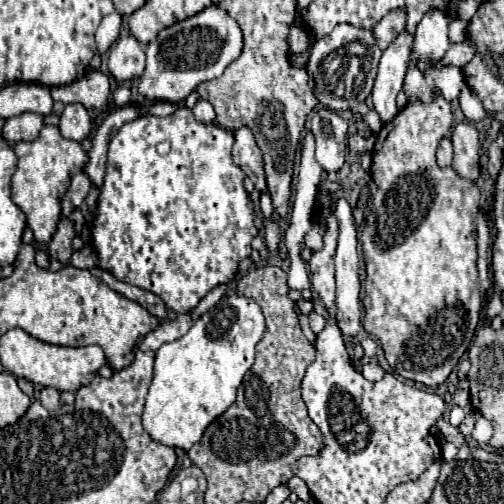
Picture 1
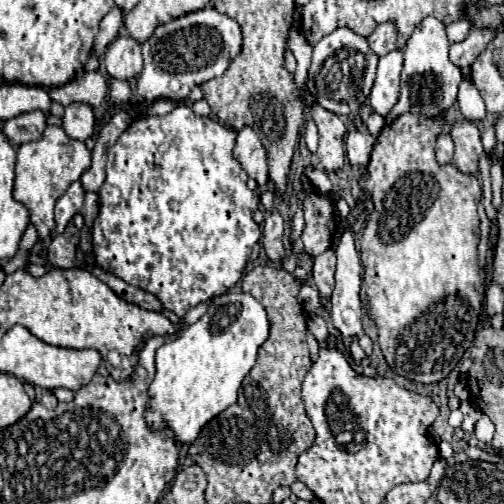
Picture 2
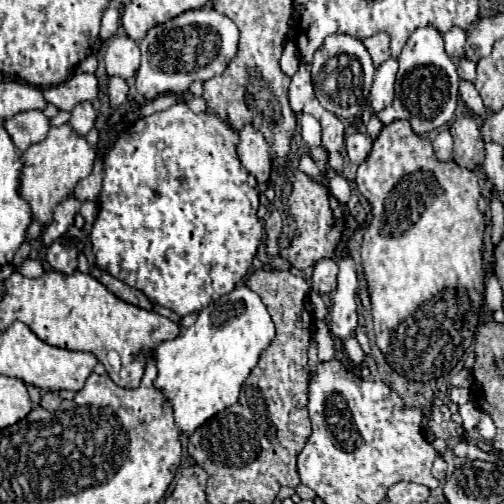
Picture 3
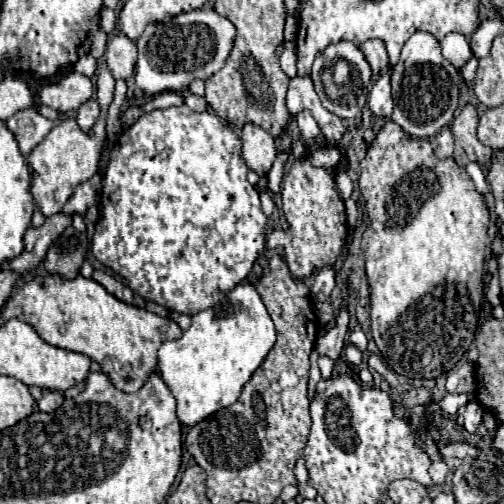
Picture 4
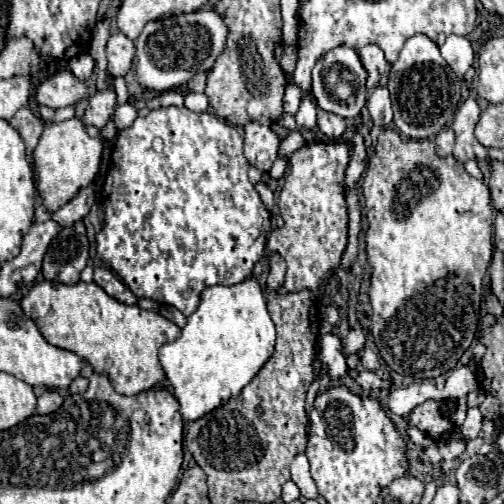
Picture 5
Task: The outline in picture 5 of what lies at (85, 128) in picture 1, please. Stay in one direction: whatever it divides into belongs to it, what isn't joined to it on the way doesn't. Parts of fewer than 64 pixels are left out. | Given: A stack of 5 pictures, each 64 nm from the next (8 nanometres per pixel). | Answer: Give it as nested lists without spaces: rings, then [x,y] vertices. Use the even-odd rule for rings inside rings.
[[[98,90],[90,100],[84,112],[82,122],[92,124],[96,128],[104,128],[116,112],[116,92],[114,90]]]

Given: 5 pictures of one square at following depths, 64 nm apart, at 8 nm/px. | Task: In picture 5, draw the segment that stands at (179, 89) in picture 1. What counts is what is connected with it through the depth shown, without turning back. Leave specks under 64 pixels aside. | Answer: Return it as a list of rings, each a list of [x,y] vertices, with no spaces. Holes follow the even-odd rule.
[[[196,10],[190,14],[170,16],[166,20],[148,22],[134,40],[136,74],[144,88],[164,92],[186,84],[198,70],[210,70],[218,54],[224,50],[228,28],[214,10]]]

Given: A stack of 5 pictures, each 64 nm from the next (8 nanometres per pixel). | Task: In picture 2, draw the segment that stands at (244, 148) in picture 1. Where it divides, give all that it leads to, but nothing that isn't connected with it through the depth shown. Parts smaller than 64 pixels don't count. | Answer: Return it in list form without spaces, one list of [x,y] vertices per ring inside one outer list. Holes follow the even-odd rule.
[[[242,128],[236,138],[234,158],[242,164],[246,174],[258,182],[258,186],[268,184],[268,156],[260,144],[260,136],[252,128]]]

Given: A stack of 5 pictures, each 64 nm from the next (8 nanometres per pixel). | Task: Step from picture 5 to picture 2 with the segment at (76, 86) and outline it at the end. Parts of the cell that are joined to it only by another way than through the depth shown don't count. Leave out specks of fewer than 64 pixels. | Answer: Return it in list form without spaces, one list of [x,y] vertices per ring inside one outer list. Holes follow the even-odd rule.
[[[80,72],[68,84],[50,88],[48,96],[50,100],[62,106],[68,106],[74,102],[98,106],[106,96],[106,80],[98,72]]]

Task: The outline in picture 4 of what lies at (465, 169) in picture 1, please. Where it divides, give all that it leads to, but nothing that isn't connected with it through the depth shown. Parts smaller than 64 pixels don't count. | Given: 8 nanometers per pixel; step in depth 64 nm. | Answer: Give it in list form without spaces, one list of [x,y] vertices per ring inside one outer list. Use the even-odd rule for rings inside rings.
[[[466,104],[450,126],[456,138],[454,160],[460,166],[466,166],[468,162],[478,162],[480,166],[486,166],[494,156],[492,148],[478,142],[476,126],[478,126],[478,110],[474,104]]]

